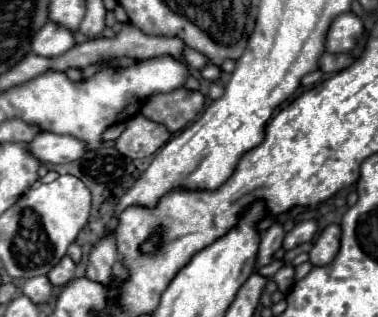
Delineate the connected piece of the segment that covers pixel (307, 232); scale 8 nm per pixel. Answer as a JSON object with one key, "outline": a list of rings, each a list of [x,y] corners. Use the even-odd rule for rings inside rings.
{"outline":[[[303,220],[303,222],[295,224],[293,230],[285,236],[283,248],[285,248],[285,250],[291,250],[291,248],[295,248],[297,244],[303,244],[303,242],[313,240],[313,236],[317,234],[317,230],[319,230],[317,220]]]}

